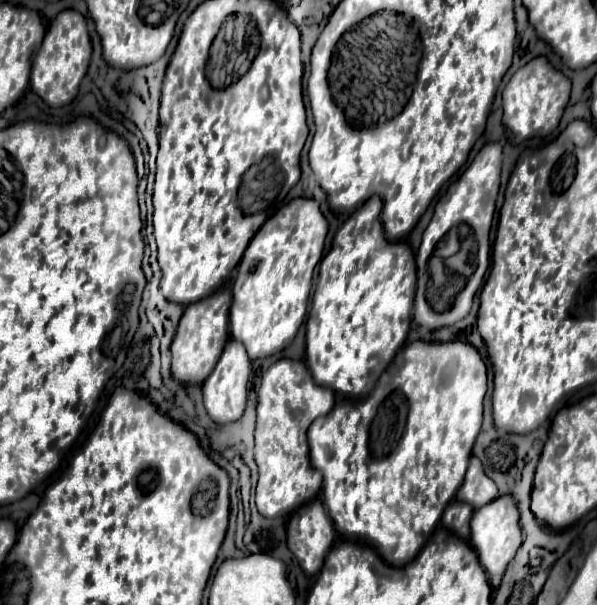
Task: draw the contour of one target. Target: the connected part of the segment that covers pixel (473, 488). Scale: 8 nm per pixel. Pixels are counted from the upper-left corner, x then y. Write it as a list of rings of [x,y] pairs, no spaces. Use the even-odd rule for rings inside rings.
[[[471,457],[469,469],[465,475],[465,481],[461,489],[457,491],[457,501],[459,503],[469,503],[473,511],[481,509],[481,505],[487,505],[489,501],[495,501],[499,497],[495,483],[485,475],[483,465],[477,457]]]

